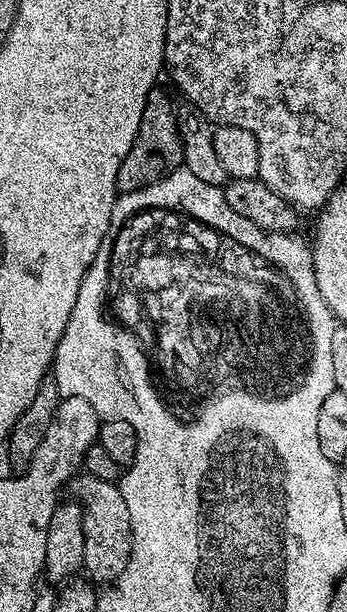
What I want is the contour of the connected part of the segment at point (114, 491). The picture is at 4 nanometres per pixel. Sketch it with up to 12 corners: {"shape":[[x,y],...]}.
{"shape":[[86,472],[83,510],[83,570],[114,583],[129,564],[131,521],[115,482]]}

